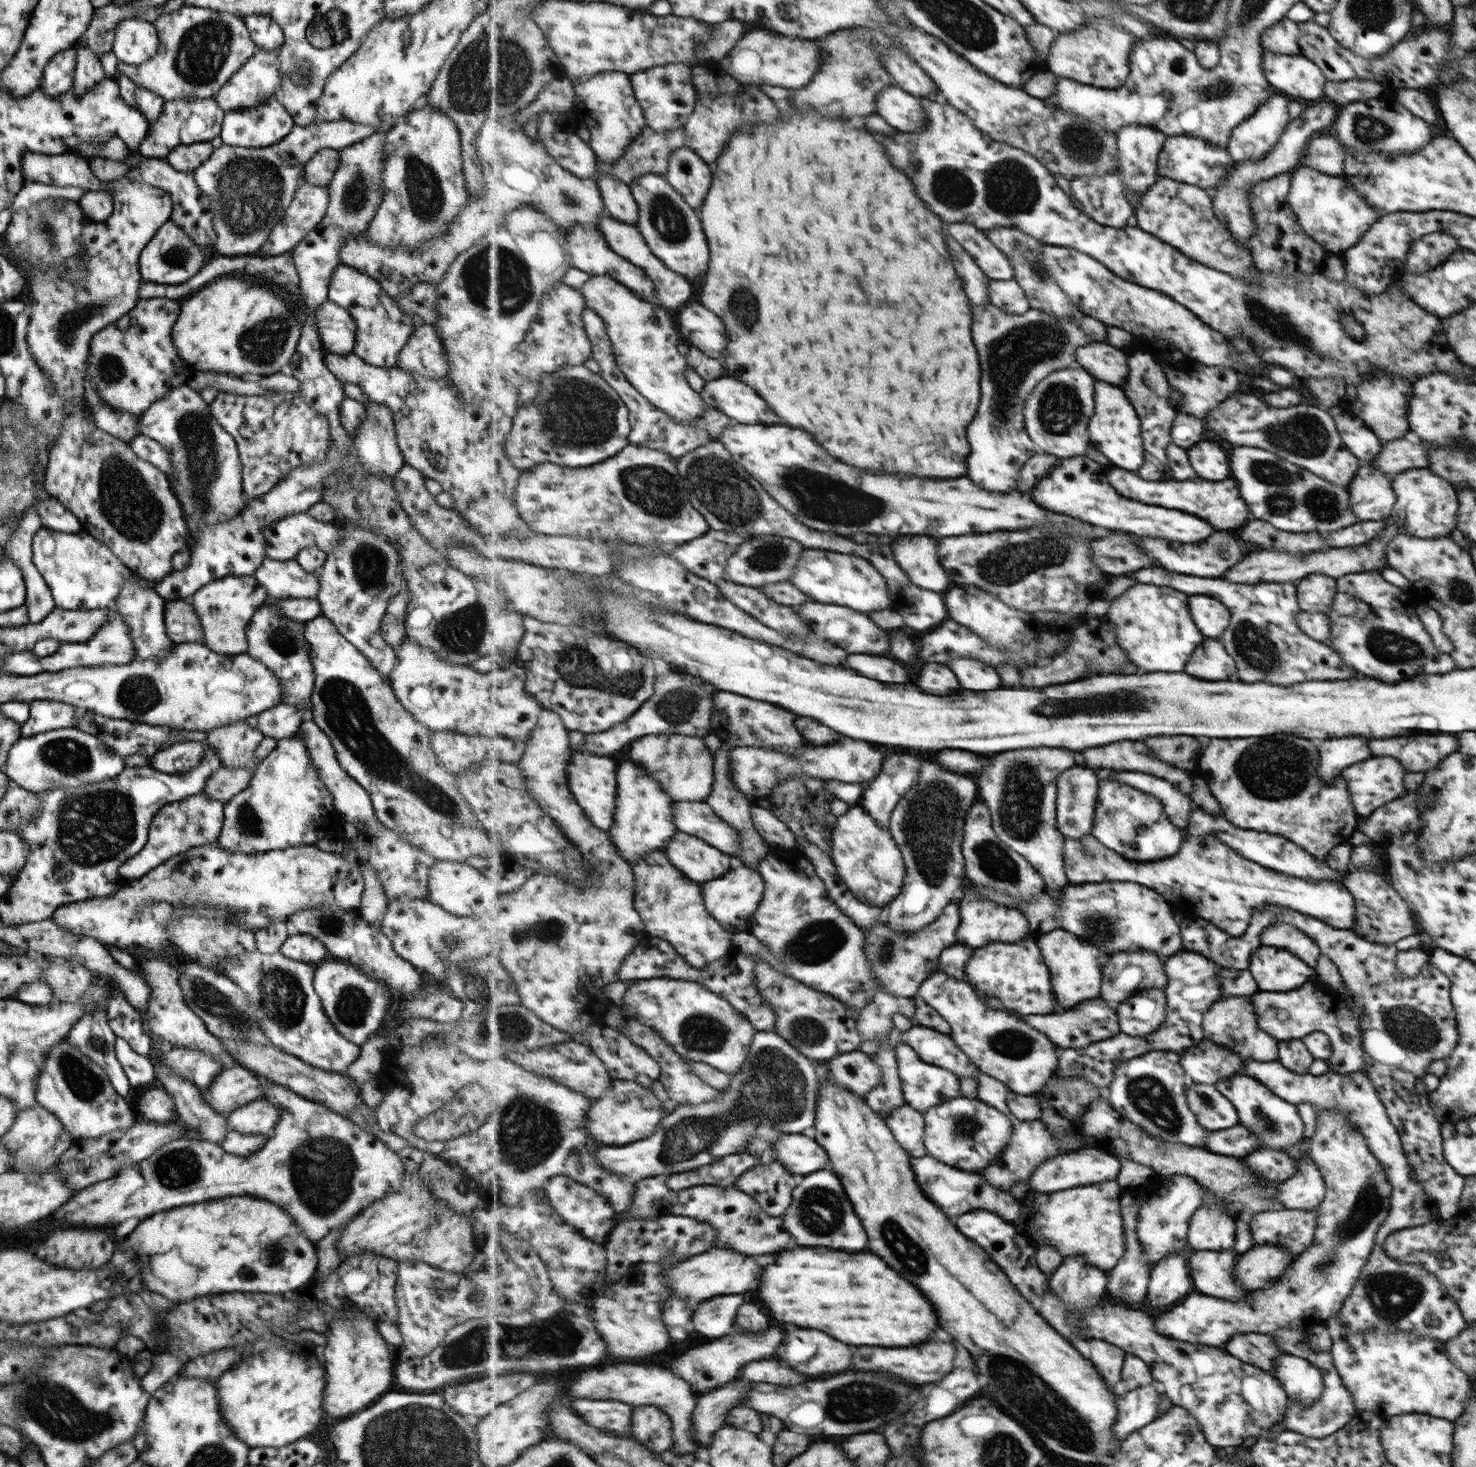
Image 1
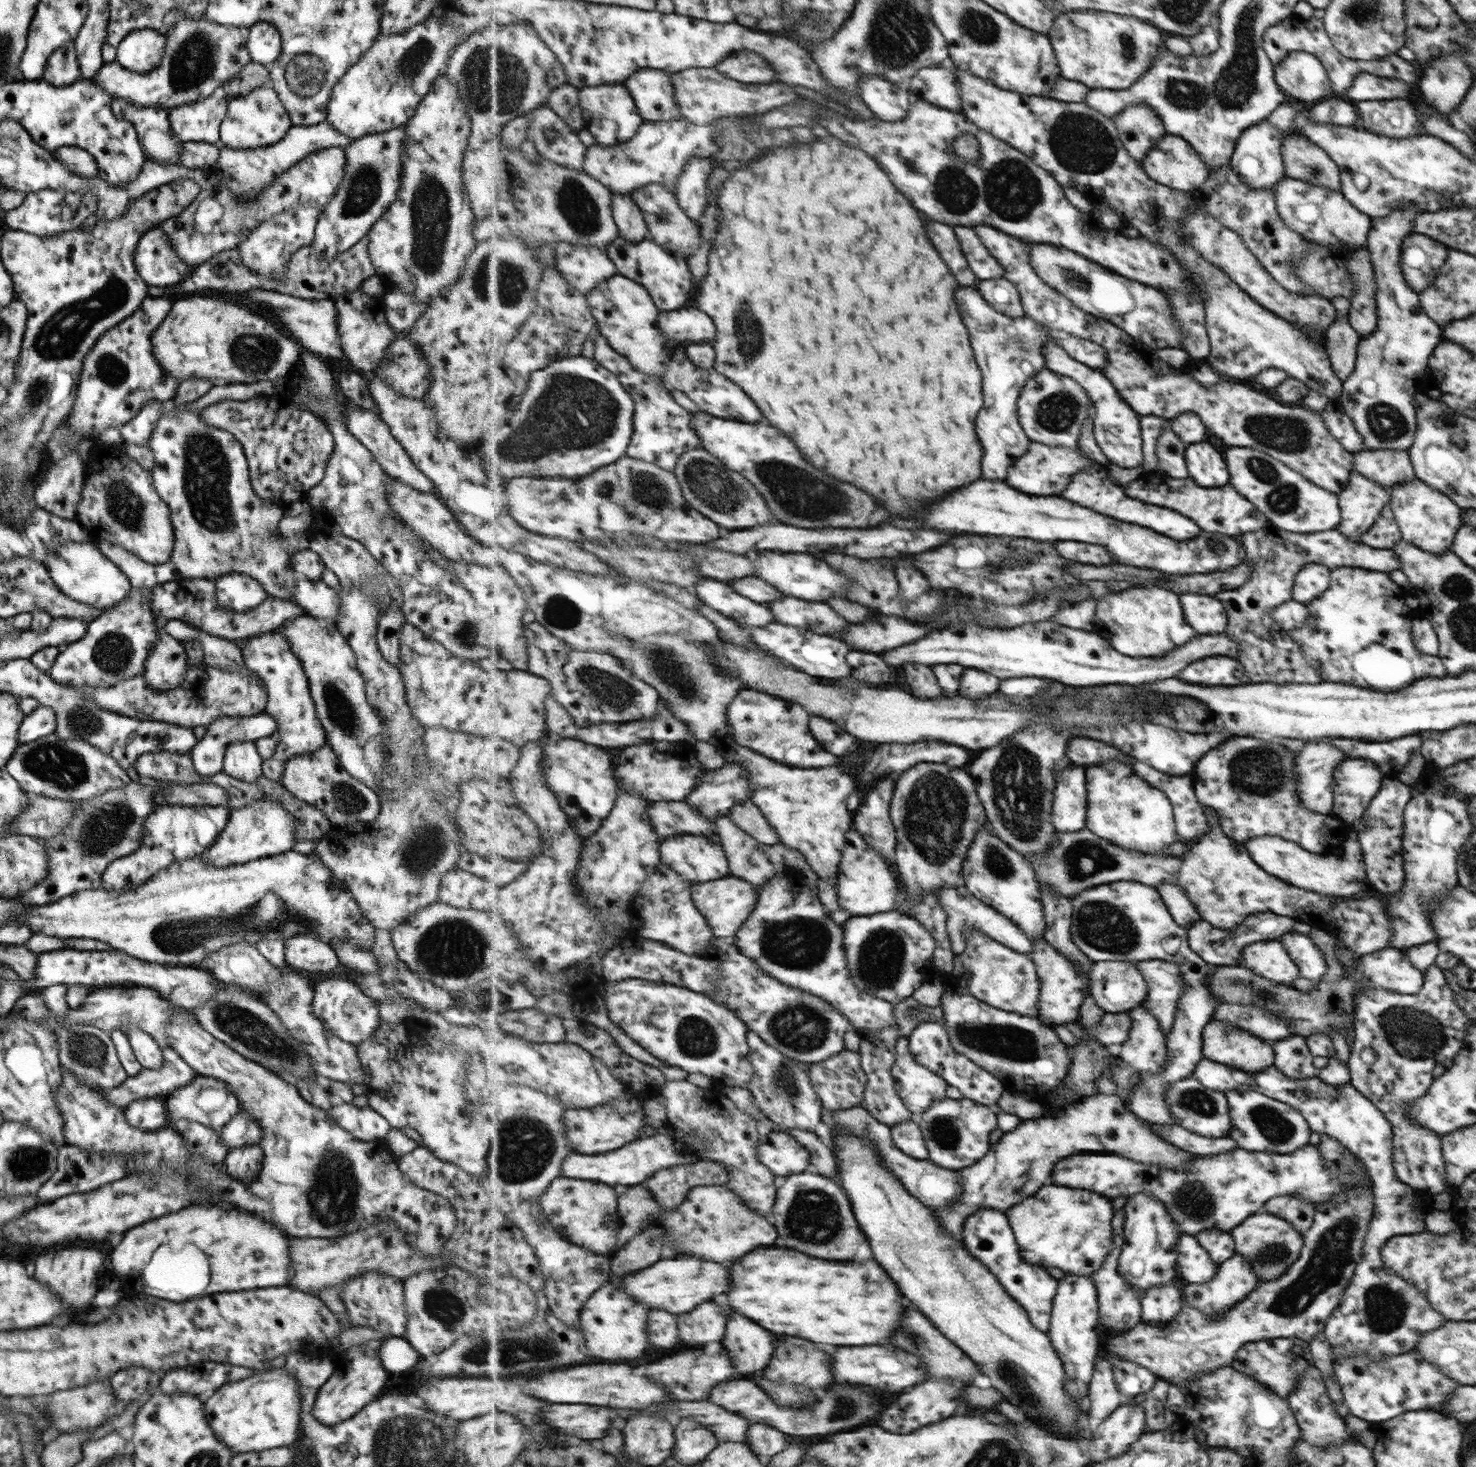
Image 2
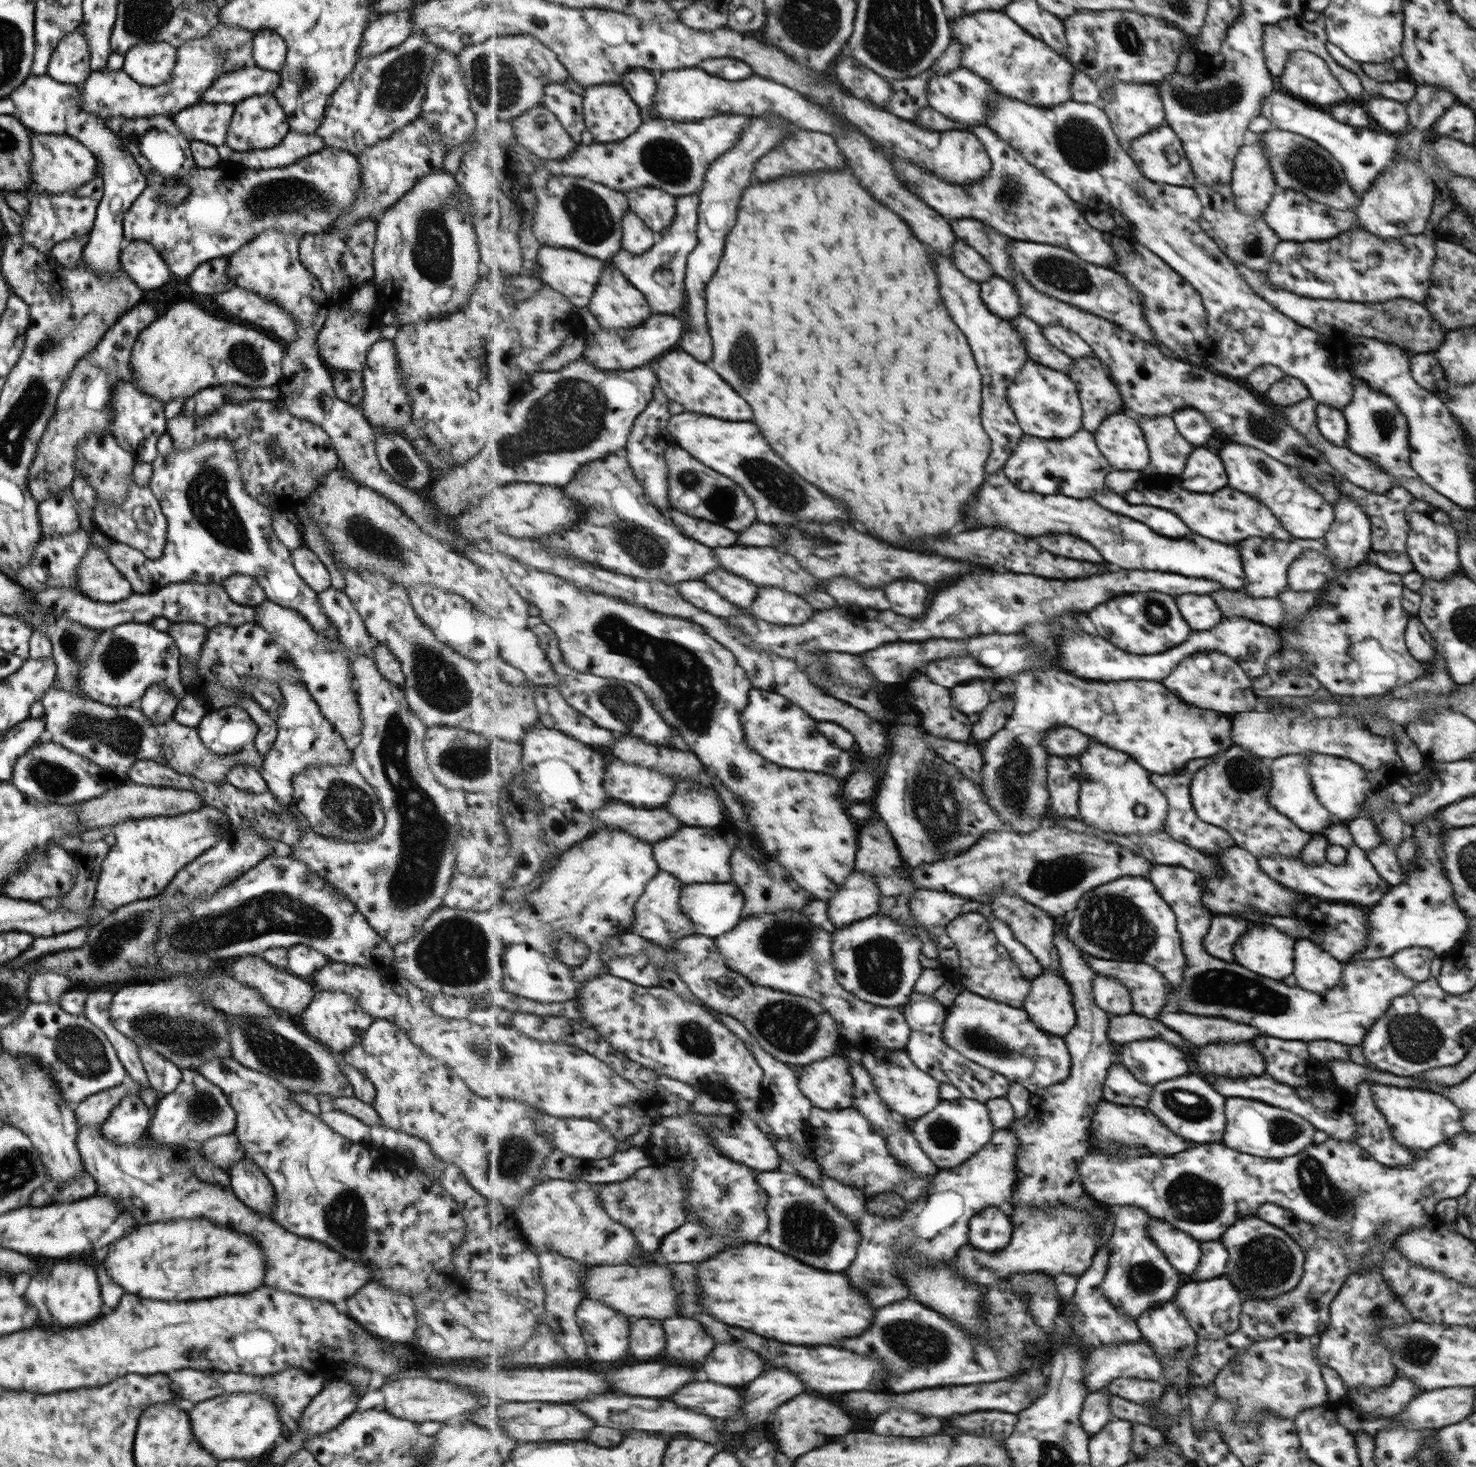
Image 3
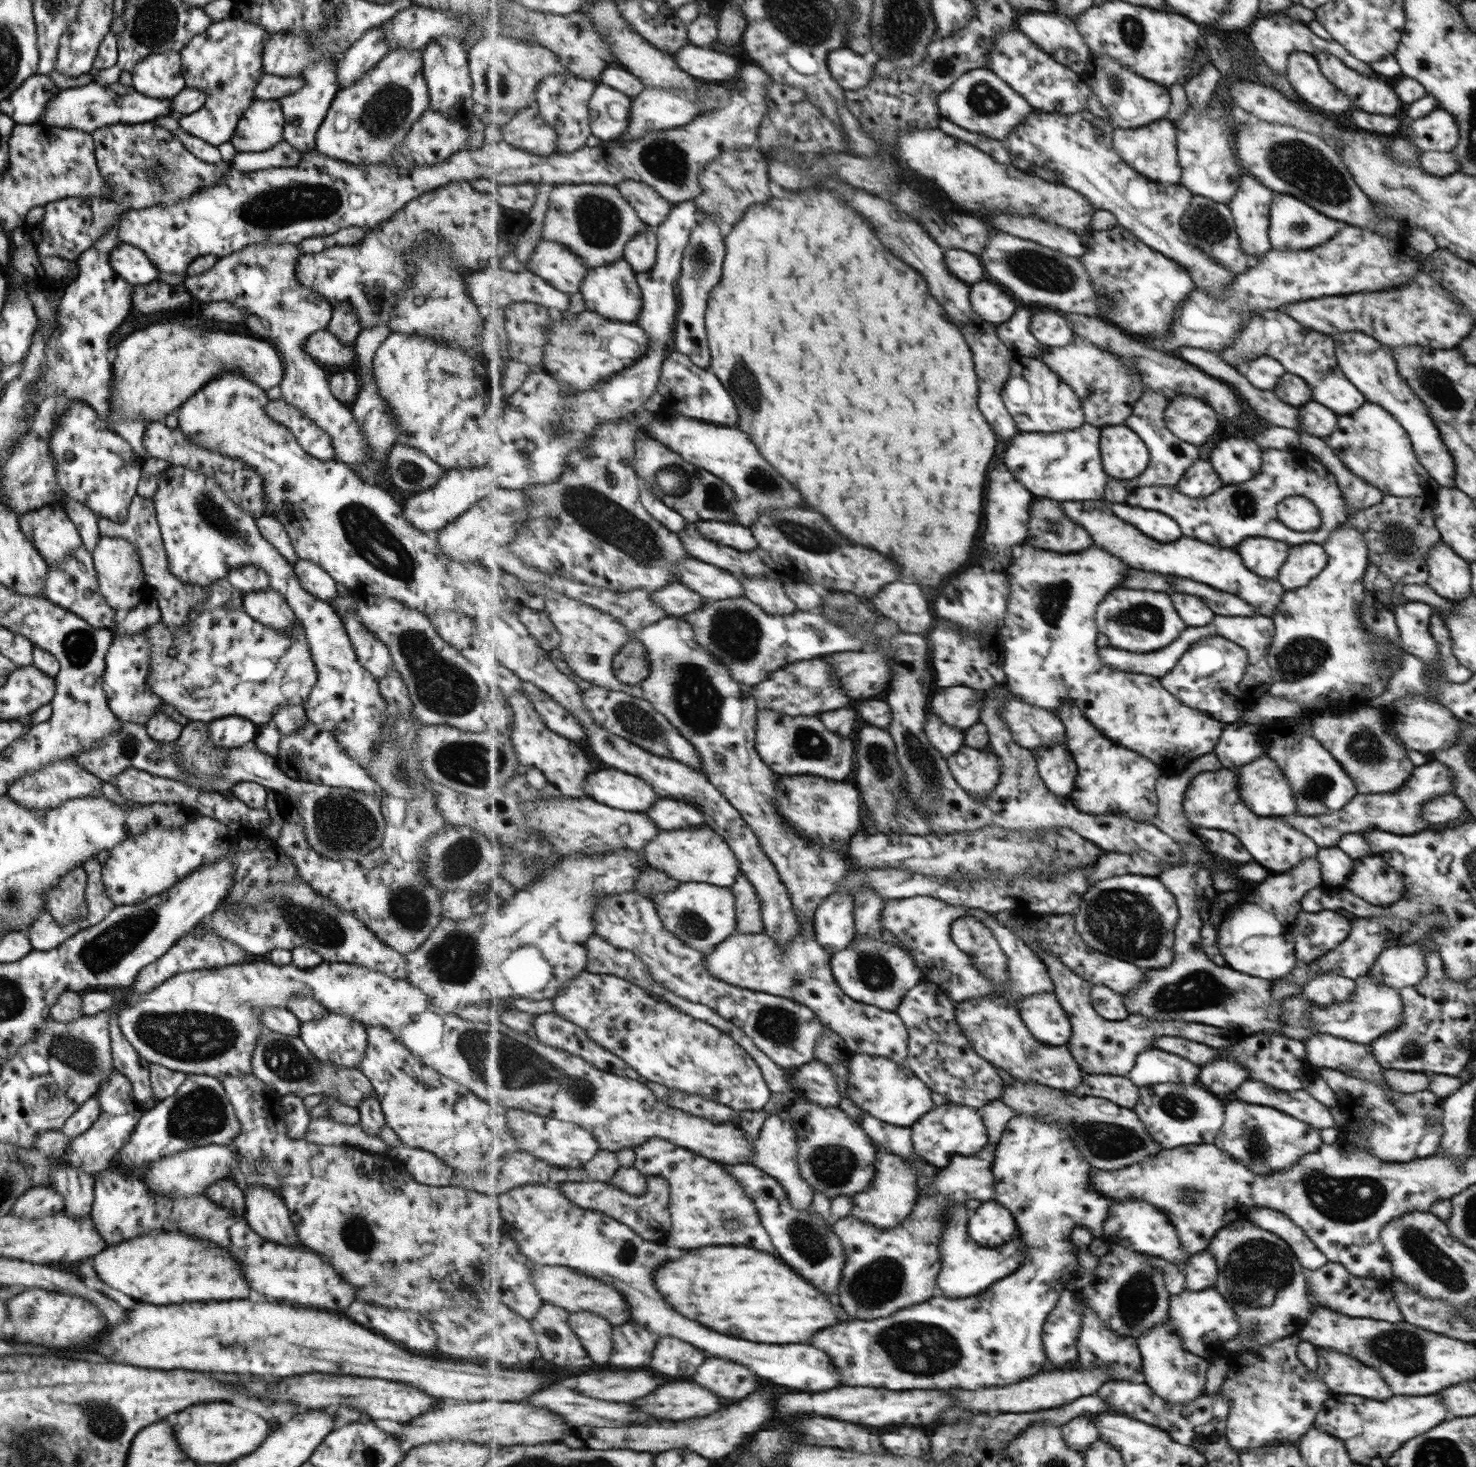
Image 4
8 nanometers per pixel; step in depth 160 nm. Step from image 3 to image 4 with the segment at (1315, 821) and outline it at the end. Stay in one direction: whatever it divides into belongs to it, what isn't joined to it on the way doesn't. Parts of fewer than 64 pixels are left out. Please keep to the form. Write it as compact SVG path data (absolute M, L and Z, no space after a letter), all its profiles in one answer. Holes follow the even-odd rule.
M1261 755L1256 759L1251 760L1251 762L1246 762L1245 764L1240 764L1234 767L1236 770L1236 775L1238 776L1238 793L1240 798L1243 799L1243 803L1252 811L1253 814L1257 816L1277 816L1284 817L1287 815L1301 815L1296 814L1296 806L1292 801L1292 789L1288 786L1288 779L1281 774L1280 767L1273 762L1266 755Z

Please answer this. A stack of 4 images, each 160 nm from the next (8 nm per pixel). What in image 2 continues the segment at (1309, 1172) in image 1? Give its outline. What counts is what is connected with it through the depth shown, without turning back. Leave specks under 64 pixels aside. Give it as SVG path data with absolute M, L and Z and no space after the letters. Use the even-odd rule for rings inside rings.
M1288 1194L1273 1197L1263 1205L1262 1210L1285 1219L1302 1236L1311 1226L1316 1211L1315 1205Z

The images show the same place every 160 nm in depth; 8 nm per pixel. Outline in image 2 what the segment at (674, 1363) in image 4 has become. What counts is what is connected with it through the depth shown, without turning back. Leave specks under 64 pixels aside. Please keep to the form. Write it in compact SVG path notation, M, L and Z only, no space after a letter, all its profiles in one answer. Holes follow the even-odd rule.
M705 1302L695 1310L678 1316L680 1337L687 1348L702 1348L709 1342L719 1342L725 1338L727 1320L723 1312L727 1306Z

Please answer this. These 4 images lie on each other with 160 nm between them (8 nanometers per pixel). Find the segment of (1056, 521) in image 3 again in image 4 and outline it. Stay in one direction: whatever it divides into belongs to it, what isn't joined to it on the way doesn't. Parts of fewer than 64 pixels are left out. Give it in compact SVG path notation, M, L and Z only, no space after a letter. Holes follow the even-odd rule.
M1101 500L1101 508L1091 508L1091 504L1085 509L1085 501L1060 502L1064 511L1073 518L1077 524L1085 526L1097 544L1105 546L1111 554L1117 554L1117 558L1125 558L1129 566L1137 570L1151 570L1159 574L1175 574L1181 578L1191 578L1195 582L1203 582L1211 588L1217 588L1221 592L1227 592L1237 596L1243 602L1250 604L1257 615L1270 617L1274 614L1278 604L1282 602L1284 586L1277 579L1261 578L1258 574L1249 571L1235 550L1223 550L1217 546L1209 546L1205 542L1197 542L1193 538L1179 538L1177 542L1159 544L1153 538L1147 538L1131 526L1129 522L1121 520L1111 512L1109 506L1105 506Z

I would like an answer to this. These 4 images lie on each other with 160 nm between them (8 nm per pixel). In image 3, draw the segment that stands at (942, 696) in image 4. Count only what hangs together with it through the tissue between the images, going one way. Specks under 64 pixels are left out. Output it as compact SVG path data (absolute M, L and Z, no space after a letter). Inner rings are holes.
M977 680L965 686L955 686L951 688L955 706L965 712L965 714L981 714L989 702L991 702L991 692L995 690L995 684L989 680Z

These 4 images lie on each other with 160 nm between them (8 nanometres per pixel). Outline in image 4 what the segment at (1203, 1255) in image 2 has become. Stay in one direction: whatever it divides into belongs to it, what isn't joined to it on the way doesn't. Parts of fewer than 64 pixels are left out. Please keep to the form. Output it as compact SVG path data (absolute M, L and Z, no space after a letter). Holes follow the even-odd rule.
M1143 1199L1113 1200L1109 1216L1104 1222L1104 1234L1106 1239L1116 1236L1121 1246L1128 1246L1132 1250L1153 1257L1164 1258L1177 1266L1181 1266L1182 1262L1189 1258L1180 1246L1176 1229L1167 1215L1153 1206L1153 1203L1145 1202Z

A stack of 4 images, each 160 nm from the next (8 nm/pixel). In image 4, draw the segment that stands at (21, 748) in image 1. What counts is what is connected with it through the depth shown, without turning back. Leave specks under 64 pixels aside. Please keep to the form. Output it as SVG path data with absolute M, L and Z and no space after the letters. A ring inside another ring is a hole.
M64 758L48 762L39 770L20 776L13 785L9 786L5 795L25 808L47 810L59 806L66 800L87 796L91 791L99 789L100 784L101 780L81 770L73 758Z

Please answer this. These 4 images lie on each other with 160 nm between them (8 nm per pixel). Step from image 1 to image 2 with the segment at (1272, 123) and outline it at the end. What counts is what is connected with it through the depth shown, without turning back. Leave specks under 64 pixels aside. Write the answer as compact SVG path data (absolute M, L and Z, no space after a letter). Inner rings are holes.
M1261 120L1240 133L1235 151L1232 153L1230 169L1249 190L1274 188L1284 176L1283 153L1280 150L1285 132L1281 132L1271 122Z

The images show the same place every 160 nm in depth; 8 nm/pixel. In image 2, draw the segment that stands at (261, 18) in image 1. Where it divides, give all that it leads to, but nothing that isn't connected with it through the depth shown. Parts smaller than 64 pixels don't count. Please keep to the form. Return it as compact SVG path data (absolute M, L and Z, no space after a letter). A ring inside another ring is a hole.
M256 22L249 28L249 36L245 43L250 61L268 66L273 63L280 52L280 34L272 24Z

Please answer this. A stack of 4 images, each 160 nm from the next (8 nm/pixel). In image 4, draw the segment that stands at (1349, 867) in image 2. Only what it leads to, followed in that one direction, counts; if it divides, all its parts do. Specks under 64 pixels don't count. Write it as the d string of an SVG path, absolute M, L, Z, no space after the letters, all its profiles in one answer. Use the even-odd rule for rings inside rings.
M1370 854L1352 859L1354 872L1342 887L1375 907L1387 907L1405 893L1403 875L1394 871L1384 859Z

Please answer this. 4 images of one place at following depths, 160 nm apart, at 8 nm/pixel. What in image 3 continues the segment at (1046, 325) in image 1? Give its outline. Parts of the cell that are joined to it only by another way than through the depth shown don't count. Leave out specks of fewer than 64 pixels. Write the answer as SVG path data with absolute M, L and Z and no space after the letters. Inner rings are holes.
M931 250L931 254L935 270L939 272L941 296L945 298L945 304L949 306L953 320L961 326L961 330L965 330L969 344L973 346L973 354L977 354L981 374L985 378L985 430L989 430L989 436L993 438L993 458L989 458L987 472L995 474L1004 470L1003 464L1009 461L1009 457L1020 446L1021 438L1025 436L1016 412L1008 400L1007 392L1012 382L1016 380L1017 373L1024 367L1025 362L1031 359L1028 347L1016 327L1012 326L1010 319L1001 318L987 308L981 296L980 283L973 282L959 272L955 264L937 250Z

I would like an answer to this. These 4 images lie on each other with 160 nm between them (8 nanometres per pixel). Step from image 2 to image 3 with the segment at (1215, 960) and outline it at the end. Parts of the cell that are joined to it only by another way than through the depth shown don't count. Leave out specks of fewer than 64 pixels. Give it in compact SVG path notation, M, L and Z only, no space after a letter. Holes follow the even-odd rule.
M1212 916L1206 936L1201 939L1201 946L1223 963L1233 964L1233 944L1237 937L1254 927L1252 920L1234 919L1231 916Z

